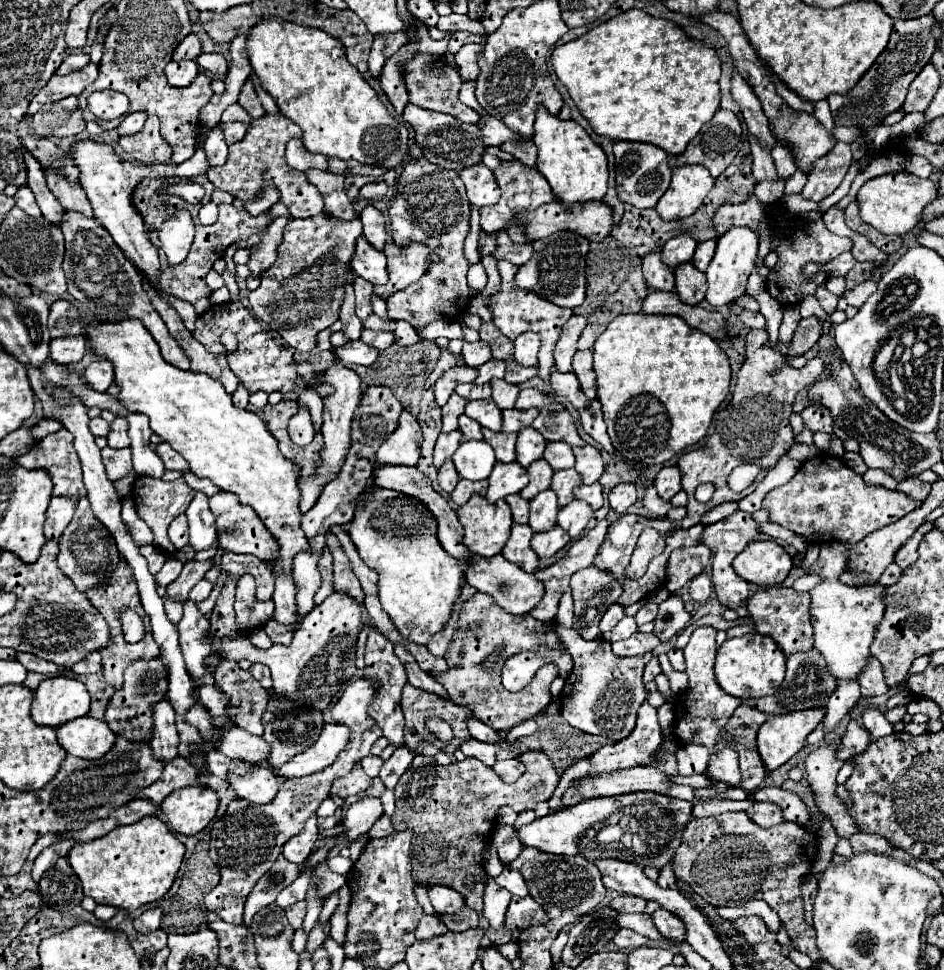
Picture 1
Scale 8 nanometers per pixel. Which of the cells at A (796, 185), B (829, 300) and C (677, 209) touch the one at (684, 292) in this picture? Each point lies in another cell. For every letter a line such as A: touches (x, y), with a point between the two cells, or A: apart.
A: apart
B: apart
C: apart

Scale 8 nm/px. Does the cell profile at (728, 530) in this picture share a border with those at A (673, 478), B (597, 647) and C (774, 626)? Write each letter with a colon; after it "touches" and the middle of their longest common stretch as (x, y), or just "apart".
A: apart
B: apart
C: touches (746, 605)

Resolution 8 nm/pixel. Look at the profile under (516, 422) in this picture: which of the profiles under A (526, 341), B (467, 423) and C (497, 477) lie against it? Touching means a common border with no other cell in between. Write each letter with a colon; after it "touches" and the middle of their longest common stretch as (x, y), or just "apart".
A: apart
B: apart
C: apart

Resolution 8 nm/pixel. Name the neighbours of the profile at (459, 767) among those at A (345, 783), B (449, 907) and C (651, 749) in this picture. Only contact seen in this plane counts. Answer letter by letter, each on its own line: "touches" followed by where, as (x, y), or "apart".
A: apart
B: touches (453, 889)
C: touches (554, 789)

